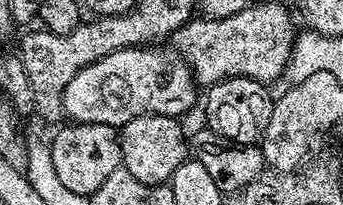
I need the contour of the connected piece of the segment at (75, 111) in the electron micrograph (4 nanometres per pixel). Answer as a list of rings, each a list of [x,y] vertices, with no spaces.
[[[151,46],[118,48],[77,70],[63,90],[63,116],[77,124],[100,124],[116,130],[142,116],[183,118],[195,104],[195,75],[178,55],[153,49]]]

